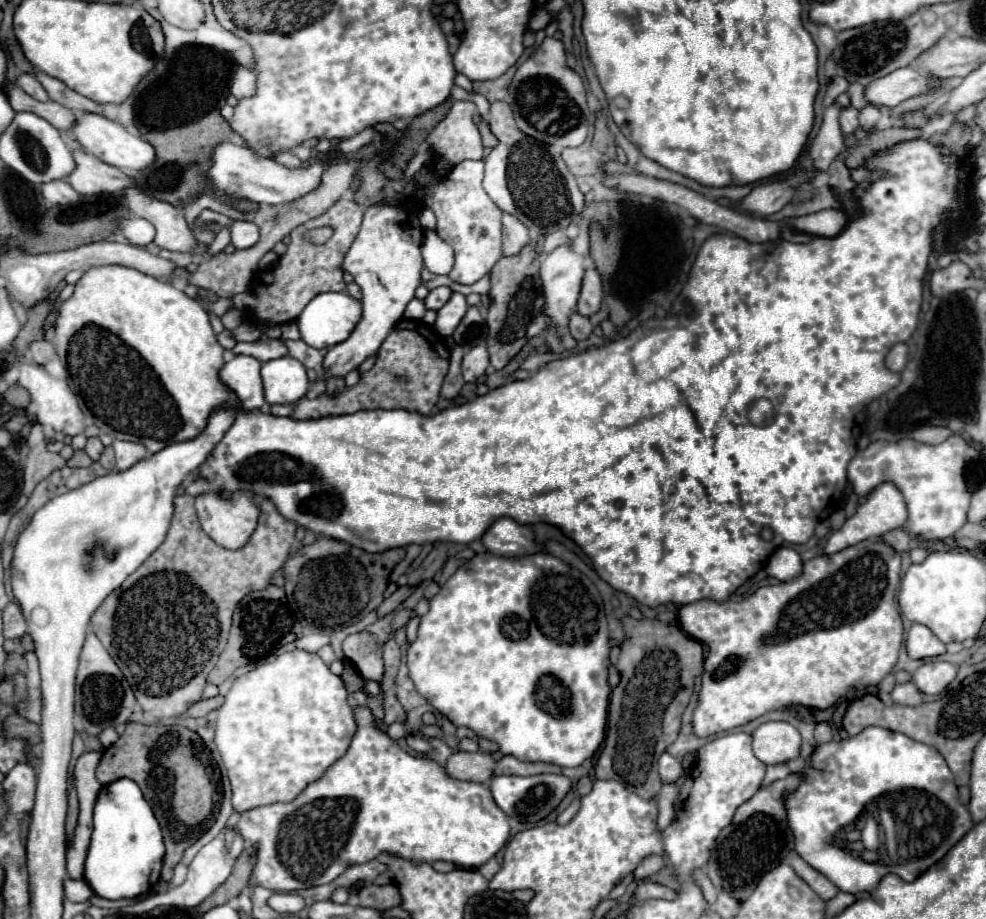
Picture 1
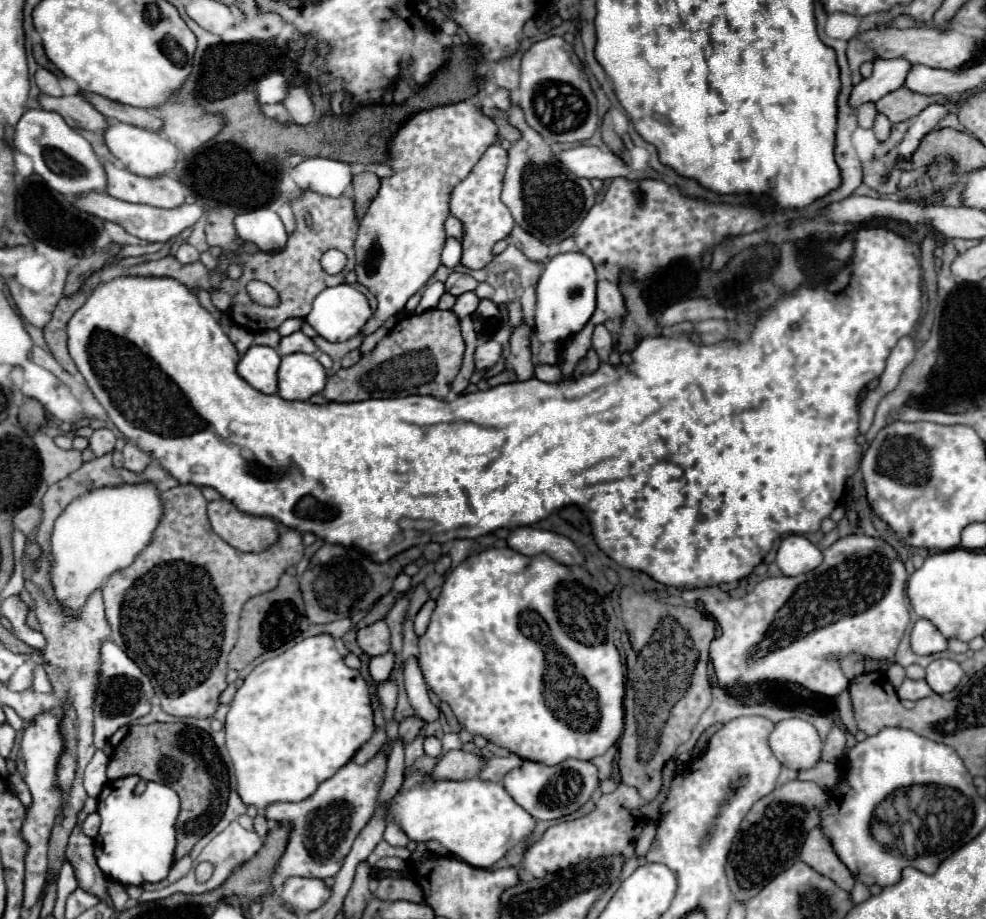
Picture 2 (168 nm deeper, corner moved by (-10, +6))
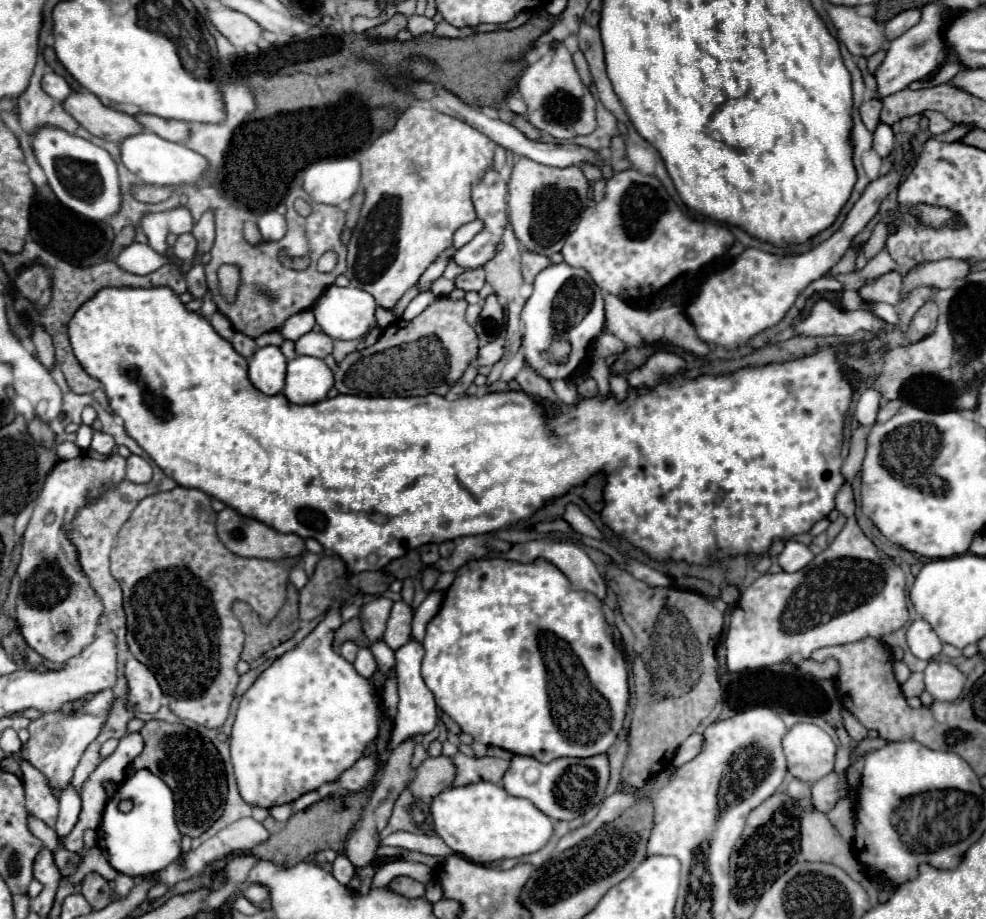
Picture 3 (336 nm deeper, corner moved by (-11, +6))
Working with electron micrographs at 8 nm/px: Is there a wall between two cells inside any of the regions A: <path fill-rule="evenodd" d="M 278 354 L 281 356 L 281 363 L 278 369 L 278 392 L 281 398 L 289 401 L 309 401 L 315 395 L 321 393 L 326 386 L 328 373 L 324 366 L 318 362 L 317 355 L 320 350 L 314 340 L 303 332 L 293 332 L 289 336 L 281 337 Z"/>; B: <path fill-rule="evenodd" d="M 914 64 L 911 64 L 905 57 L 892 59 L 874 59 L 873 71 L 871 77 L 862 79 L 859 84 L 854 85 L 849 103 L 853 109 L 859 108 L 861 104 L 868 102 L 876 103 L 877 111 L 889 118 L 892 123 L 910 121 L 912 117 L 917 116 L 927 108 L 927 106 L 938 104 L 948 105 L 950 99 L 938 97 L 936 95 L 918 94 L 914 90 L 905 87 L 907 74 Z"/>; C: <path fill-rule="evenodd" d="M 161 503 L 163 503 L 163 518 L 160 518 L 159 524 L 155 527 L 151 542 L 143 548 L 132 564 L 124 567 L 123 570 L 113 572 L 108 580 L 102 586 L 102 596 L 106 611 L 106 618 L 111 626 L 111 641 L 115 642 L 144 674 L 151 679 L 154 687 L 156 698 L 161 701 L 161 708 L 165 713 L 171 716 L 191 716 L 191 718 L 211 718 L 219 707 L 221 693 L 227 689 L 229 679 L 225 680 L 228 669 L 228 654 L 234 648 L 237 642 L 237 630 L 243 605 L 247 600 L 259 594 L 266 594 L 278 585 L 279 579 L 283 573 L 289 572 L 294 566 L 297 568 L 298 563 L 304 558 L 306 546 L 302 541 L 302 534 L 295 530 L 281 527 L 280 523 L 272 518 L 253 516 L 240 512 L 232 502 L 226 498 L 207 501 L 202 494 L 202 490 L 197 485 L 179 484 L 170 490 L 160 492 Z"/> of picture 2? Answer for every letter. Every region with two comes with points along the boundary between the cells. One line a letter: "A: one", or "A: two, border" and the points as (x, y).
A: two, border (316, 355), (296, 352), (288, 353), (281, 357)
B: two, border (904, 85), (883, 95), (875, 102)
C: two, border (208, 502), (206, 512), (212, 529), (241, 551), (267, 549), (276, 542), (281, 527)

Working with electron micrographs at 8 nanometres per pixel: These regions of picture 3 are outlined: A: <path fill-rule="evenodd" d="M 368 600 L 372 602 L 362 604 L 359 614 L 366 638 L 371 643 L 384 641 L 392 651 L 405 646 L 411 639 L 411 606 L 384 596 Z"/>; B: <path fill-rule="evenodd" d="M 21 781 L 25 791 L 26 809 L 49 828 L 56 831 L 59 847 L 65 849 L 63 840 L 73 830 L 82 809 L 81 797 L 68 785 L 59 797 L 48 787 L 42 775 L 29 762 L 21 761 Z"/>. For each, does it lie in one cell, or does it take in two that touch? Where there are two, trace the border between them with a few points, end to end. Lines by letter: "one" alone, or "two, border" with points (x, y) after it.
A: two, border (393, 602), (383, 632), (383, 640)
B: two, border (59, 797), (58, 815), (53, 827)

